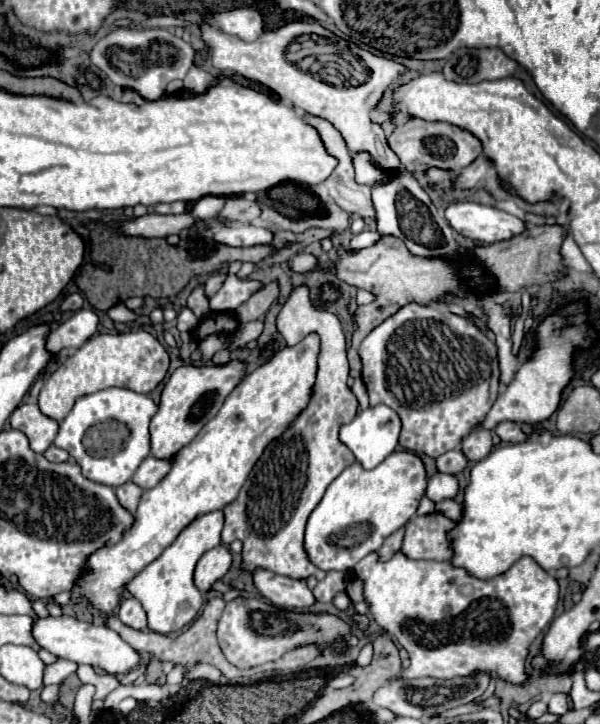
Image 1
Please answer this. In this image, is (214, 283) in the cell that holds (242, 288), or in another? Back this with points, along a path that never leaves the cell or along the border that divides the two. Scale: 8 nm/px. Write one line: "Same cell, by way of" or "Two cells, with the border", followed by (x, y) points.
Two cells, with the border (209, 299), (214, 297), (221, 289), (221, 287), (223, 287), (223, 283), (225, 283), (228, 277), (228, 273), (226, 270)

